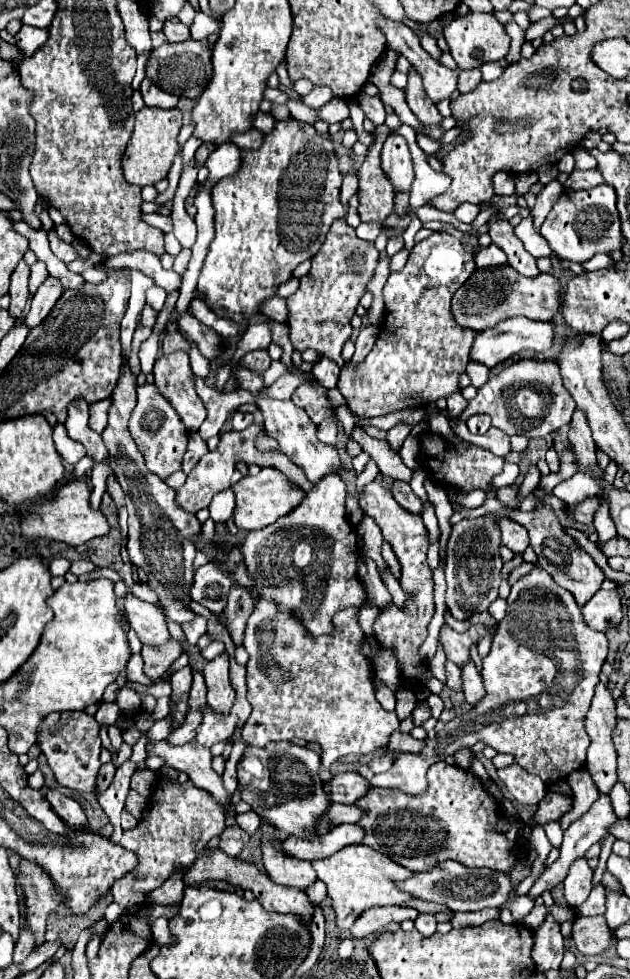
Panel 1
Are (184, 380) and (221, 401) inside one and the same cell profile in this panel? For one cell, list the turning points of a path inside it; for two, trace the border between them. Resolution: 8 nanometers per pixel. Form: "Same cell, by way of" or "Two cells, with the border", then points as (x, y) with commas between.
Two cells, with the border (196, 377), (196, 391), (199, 398), (203, 401), (207, 413), (207, 417), (203, 424), (201, 424), (198, 432)

